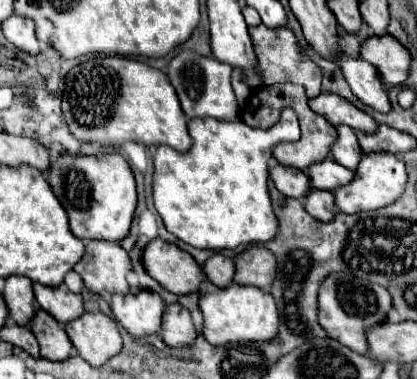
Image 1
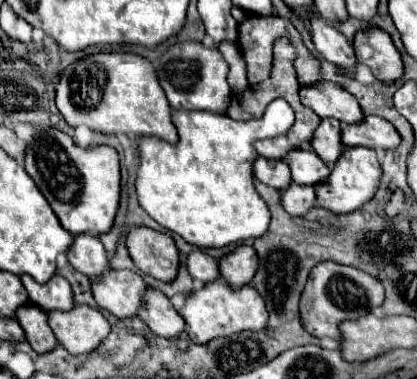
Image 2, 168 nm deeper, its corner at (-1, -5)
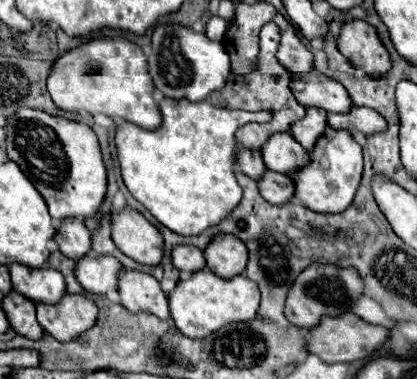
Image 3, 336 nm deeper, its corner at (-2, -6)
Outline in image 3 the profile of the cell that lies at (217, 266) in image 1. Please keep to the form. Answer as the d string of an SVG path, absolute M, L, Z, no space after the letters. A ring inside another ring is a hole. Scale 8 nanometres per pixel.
M190 245L174 247L174 251L172 251L172 263L174 263L174 267L176 267L178 271L182 271L184 275L202 271L202 269L206 267L204 253L202 253L198 247L190 247Z

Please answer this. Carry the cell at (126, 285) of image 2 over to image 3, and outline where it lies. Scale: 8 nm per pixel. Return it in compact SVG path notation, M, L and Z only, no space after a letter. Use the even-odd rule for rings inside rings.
M86 255L76 263L76 279L84 291L94 295L106 295L106 291L118 289L118 277L124 271L122 263L110 255Z

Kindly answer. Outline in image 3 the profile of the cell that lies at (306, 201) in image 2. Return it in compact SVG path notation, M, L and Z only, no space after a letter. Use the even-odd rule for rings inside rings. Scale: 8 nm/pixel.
M266 171L264 177L258 181L260 185L260 193L268 203L288 203L290 199L294 199L294 183L288 175L278 175L276 171Z

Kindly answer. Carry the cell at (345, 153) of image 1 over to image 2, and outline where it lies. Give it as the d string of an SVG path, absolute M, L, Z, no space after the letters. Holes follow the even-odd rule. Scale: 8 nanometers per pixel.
M323 118L311 138L313 152L327 164L333 166L343 150L341 144L341 124L335 118Z

